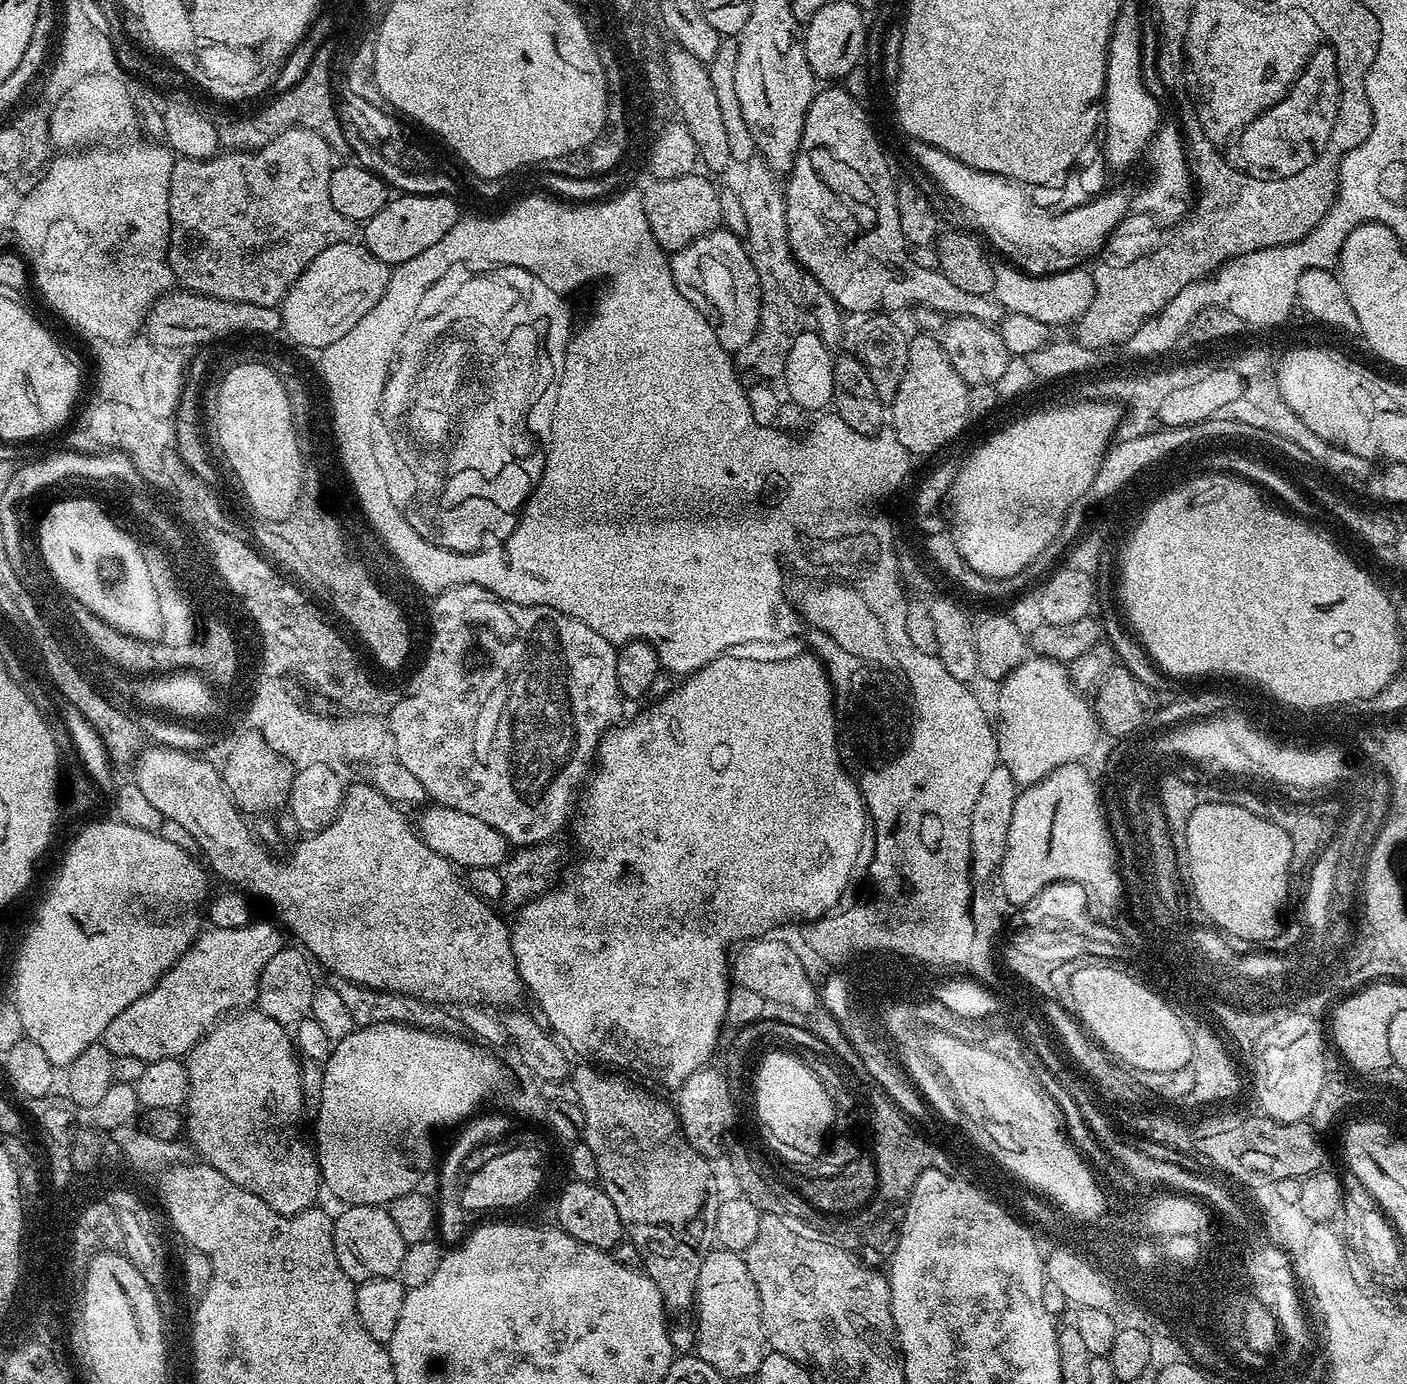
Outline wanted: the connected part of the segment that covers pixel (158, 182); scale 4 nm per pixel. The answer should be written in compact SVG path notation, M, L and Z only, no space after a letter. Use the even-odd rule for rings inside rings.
M149 142L132 144L129 148L108 148L112 146L92 146L87 150L76 150L71 154L60 154L53 159L44 171L44 176L34 190L27 193L24 207L20 208L16 219L16 229L19 232L17 249L22 253L34 284L40 287L44 300L65 320L73 324L73 329L79 333L87 329L98 336L106 336L113 345L122 346L125 336L132 332L140 315L173 287L174 279L166 262L166 234L172 232L170 222L170 174L172 166L163 148L154 148Z

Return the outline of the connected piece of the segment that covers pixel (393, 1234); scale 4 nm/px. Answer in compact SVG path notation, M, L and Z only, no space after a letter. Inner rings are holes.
M354 1204L343 1209L345 1212L335 1217L332 1225L334 1250L338 1254L338 1266L353 1282L377 1280L396 1276L402 1266L405 1242L394 1226L387 1207L378 1204Z

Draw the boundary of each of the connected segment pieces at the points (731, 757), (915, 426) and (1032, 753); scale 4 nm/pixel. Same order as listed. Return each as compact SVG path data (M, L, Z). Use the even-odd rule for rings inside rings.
M725 654L716 657L706 666L699 668L697 672L693 672L683 682L677 683L672 692L666 694L665 697L649 703L649 708L642 709L633 720L626 721L625 719L605 732L596 748L594 771L583 789L582 799L578 804L578 812L581 812L581 816L576 824L576 836L580 839L580 852L584 857L577 862L576 873L573 876L563 877L564 885L560 889L549 890L543 896L529 900L527 905L515 913L516 921L513 919L510 924L512 953L520 981L524 983L527 995L529 997L532 995L536 999L541 1012L539 1015L544 1020L548 1019L547 1027L549 1029L558 1027L564 1036L571 1040L573 1047L579 1048L580 1052L584 1052L587 1056L608 1060L608 1063L623 1064L627 1068L635 1068L636 1071L655 1077L656 1080L663 1080L664 1084L686 1082L686 1078L690 1078L690 1074L694 1074L699 1068L705 1067L711 1061L708 1059L716 1052L716 1039L720 1036L720 1027L725 1027L728 1014L730 949L757 938L767 937L771 933L768 932L771 928L779 929L796 916L816 916L816 912L824 912L824 908L828 908L828 904L836 900L836 892L844 888L844 880L848 880L848 868L852 868L852 860L856 860L856 844L860 844L860 832L864 828L864 812L860 812L860 800L856 800L856 788L852 788L852 784L848 784L848 776L840 772L840 764L836 764L836 748L832 748L832 723L837 721L838 717L834 707L832 684L828 681L828 671L823 663L812 654L792 657L788 664L767 664L763 658L747 660L746 657L740 655L744 654Z
M913 335L908 341L908 357L902 382L890 402L890 428L904 449L916 457L946 447L970 423L969 387L950 362L943 343L937 337L935 340L932 336Z
M1037 655L1026 658L1004 677L999 688L996 712L1000 717L994 720L998 760L1014 774L1017 785L1037 784L1058 766L1092 756L1096 713L1093 705L1072 687L1069 669L1060 661Z

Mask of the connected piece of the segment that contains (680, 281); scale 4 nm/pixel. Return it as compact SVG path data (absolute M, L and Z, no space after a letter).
M723 228L698 238L669 259L671 276L684 297L708 318L718 342L729 352L743 351L755 341L760 326L760 289L757 271L741 237Z

